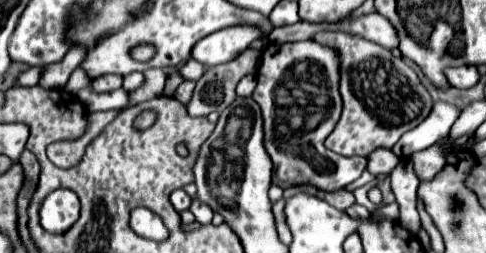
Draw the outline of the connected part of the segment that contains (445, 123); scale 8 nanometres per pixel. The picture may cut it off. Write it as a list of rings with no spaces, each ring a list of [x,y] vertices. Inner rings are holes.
[[[434,103],[430,115],[420,123],[416,125],[414,129],[406,131],[398,143],[392,147],[394,153],[400,157],[400,153],[404,157],[408,157],[410,153],[416,153],[416,151],[422,151],[422,149],[428,149],[430,145],[434,145],[436,141],[442,141],[448,137],[448,131],[452,127],[452,123],[456,121],[460,109],[450,105],[450,103]]]

